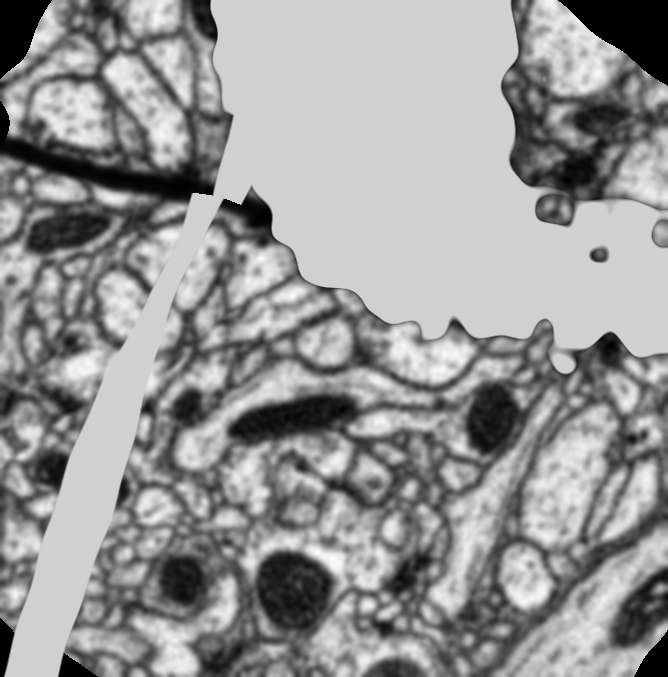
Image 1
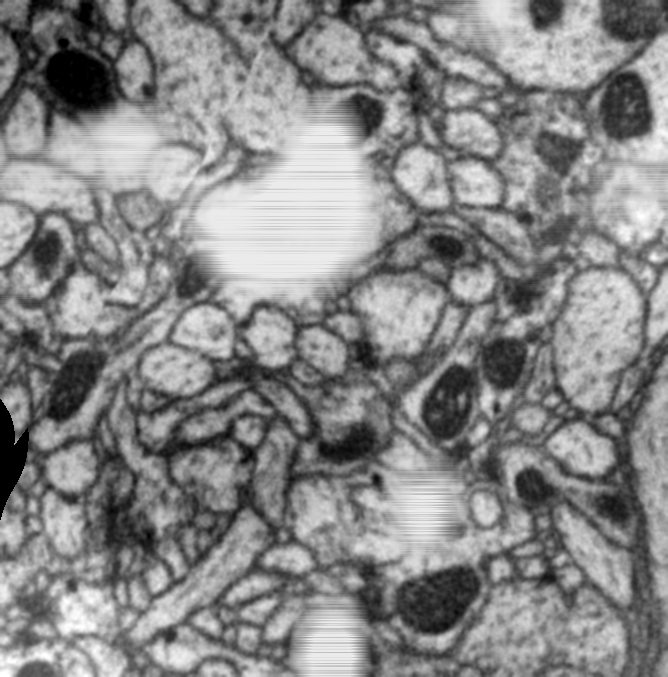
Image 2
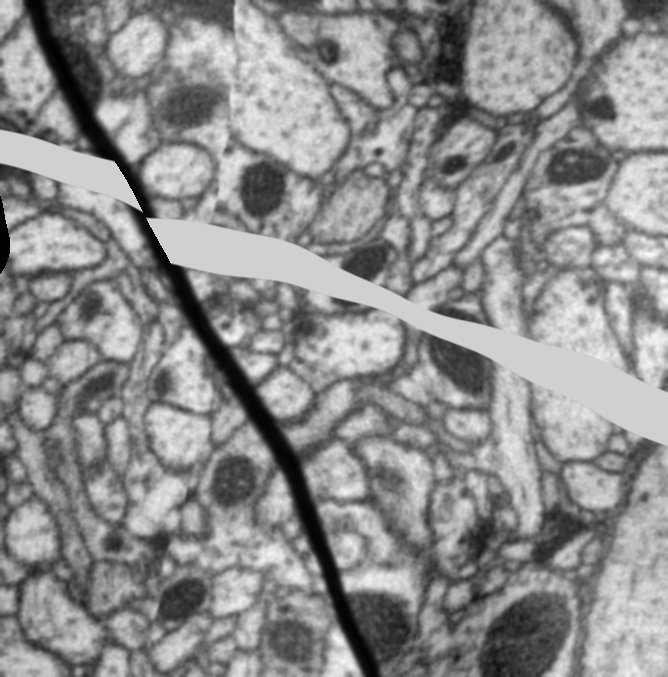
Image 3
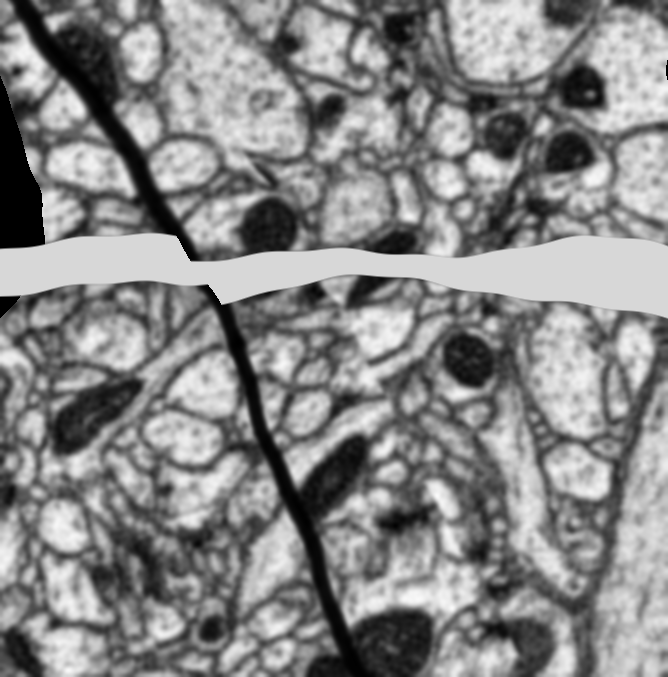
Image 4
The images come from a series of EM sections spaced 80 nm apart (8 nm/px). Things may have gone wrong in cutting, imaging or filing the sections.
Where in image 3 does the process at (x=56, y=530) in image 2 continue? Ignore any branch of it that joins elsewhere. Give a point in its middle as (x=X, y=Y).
(x=48, y=618)

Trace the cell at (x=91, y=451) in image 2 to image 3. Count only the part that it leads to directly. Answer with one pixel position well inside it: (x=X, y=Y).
(x=31, y=536)

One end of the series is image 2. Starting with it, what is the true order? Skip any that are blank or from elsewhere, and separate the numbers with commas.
2, 4, 1, 3

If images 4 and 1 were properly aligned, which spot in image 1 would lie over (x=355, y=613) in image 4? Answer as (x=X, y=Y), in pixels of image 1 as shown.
(x=282, y=541)

